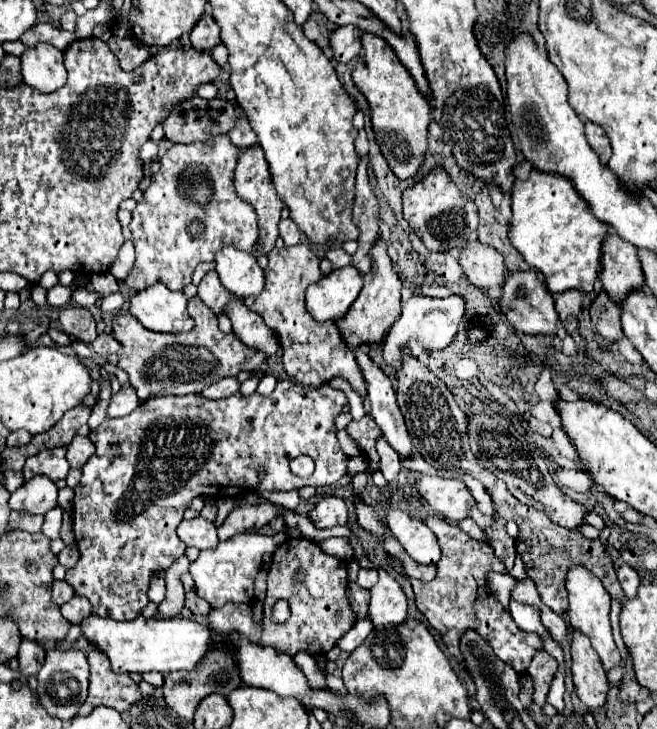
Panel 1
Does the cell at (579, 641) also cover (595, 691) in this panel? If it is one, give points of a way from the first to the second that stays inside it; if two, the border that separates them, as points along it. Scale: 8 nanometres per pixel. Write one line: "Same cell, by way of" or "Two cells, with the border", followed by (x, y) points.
Same cell, by way of (590, 667)

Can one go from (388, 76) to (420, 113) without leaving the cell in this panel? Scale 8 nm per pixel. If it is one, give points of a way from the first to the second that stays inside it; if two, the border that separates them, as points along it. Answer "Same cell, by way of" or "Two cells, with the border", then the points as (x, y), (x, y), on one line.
Same cell, by way of (404, 97)

